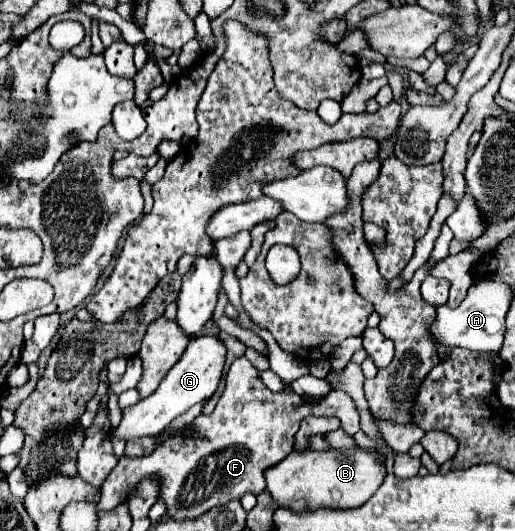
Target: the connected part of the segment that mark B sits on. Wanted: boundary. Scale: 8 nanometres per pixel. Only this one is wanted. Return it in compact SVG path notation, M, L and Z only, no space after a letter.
M330 449L330 451L292 451L284 461L266 471L268 491L280 507L300 511L304 507L334 507L352 509L364 505L388 475L386 465L378 461L376 453L366 449Z

